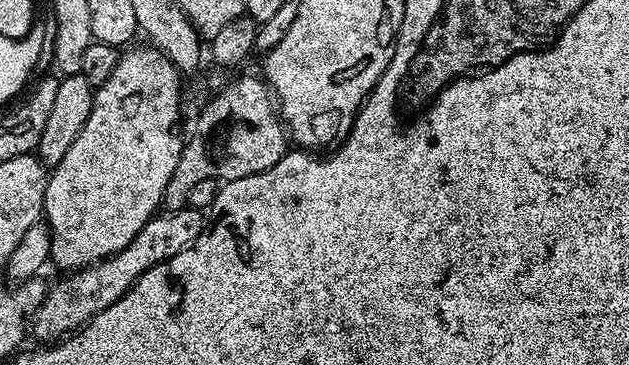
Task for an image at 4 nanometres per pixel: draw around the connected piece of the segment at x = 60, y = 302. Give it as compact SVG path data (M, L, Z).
M190 207L160 212L147 221L141 231L137 231L137 235L127 247L117 251L112 257L60 276L63 278L48 288L39 310L30 322L29 329L33 337L36 337L39 343L55 343L82 329L98 313L105 311L105 307L117 303L117 299L121 299L125 291L132 289L136 279L145 275L149 267L173 259L173 255L191 246L203 234L203 217L204 210Z

